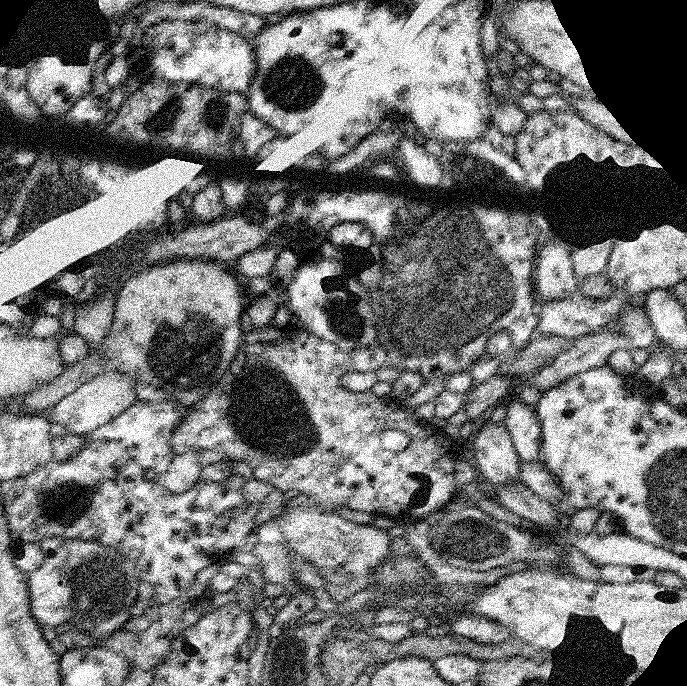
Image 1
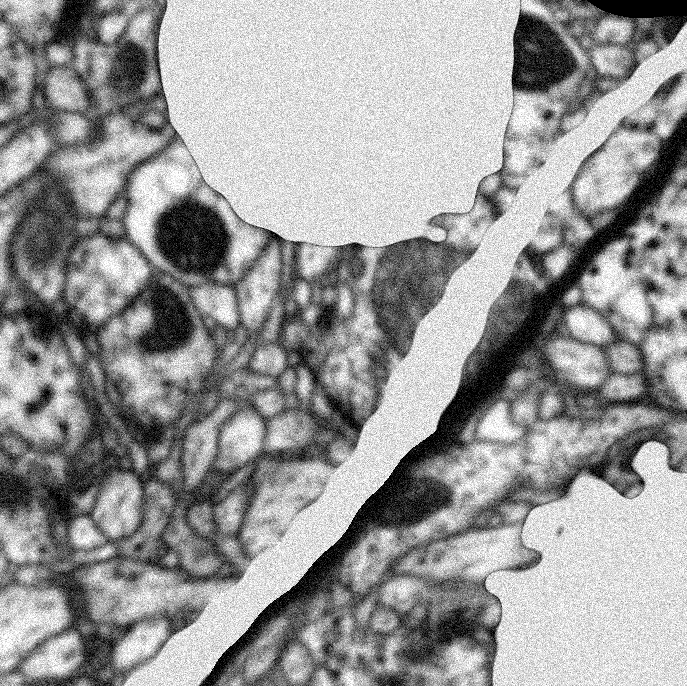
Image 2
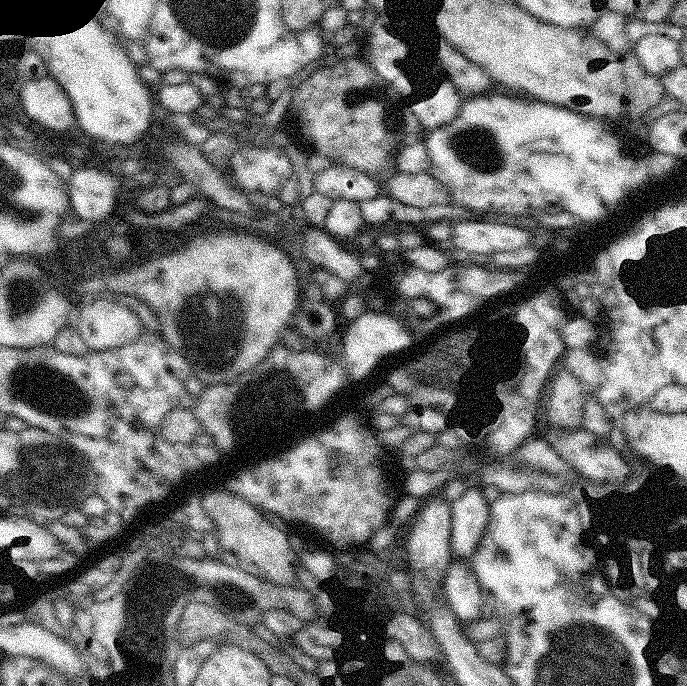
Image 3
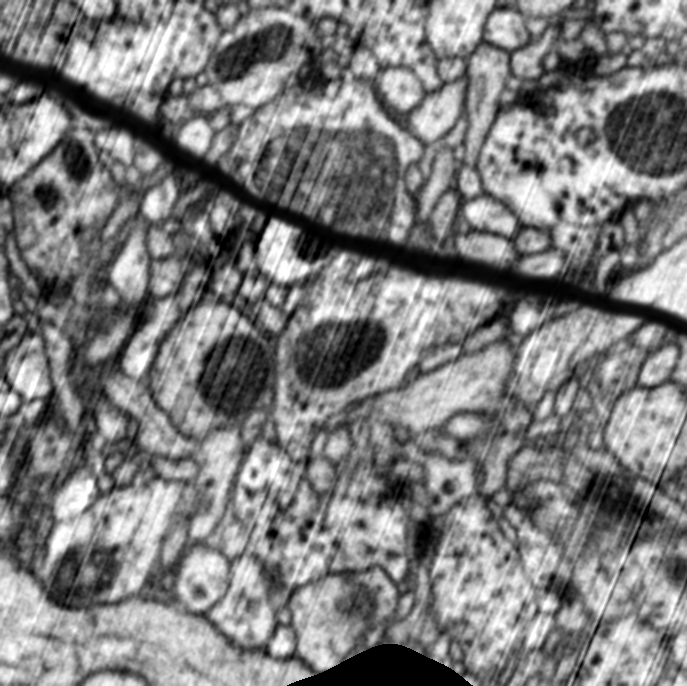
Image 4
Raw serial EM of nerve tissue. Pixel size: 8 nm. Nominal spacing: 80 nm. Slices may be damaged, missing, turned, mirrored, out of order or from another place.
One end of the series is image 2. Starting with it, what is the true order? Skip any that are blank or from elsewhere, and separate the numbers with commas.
2, 4, 1, 3

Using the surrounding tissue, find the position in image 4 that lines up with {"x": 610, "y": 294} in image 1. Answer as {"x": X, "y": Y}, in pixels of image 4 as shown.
{"x": 459, "y": 61}

